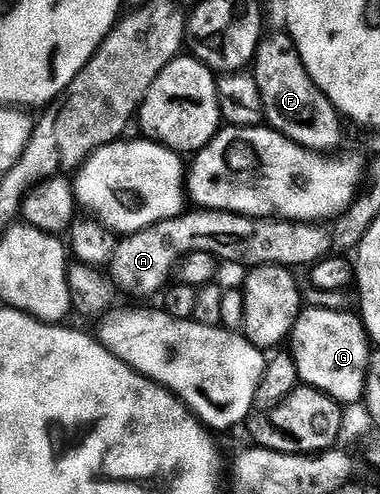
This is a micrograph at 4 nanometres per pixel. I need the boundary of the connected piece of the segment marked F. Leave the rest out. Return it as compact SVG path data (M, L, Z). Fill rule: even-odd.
M272 31L263 36L254 56L252 76L259 85L265 124L282 133L290 141L304 143L305 149L334 151L342 141L343 118L337 107L327 99L316 85L308 67L302 62L300 51L286 31Z

